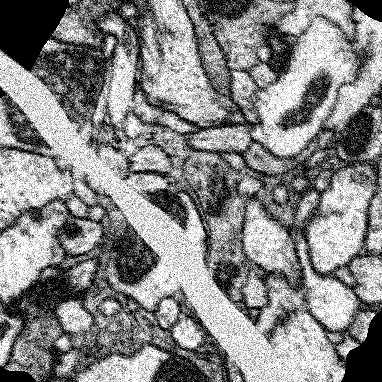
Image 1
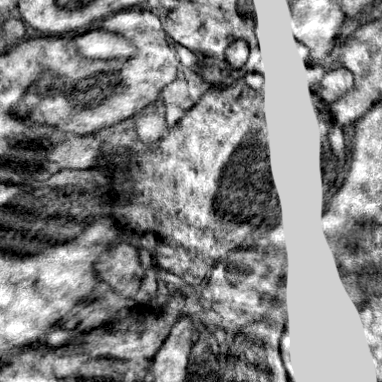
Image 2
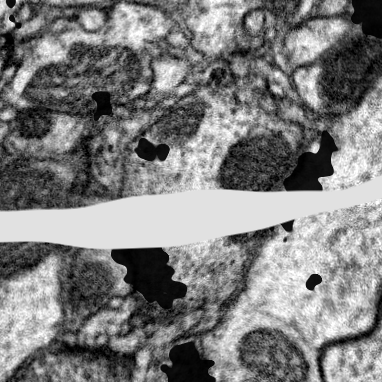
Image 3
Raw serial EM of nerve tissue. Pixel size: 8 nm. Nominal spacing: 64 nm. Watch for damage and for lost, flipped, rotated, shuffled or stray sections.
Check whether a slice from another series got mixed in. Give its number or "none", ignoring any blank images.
1

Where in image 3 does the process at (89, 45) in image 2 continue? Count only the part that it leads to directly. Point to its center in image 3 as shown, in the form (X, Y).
(92, 20)

